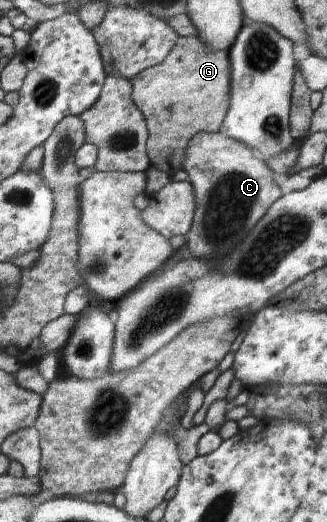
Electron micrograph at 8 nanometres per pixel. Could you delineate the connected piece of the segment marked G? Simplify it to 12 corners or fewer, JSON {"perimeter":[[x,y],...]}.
{"perimeter":[[183,36],[140,70],[149,159],[171,178],[193,137],[223,130],[229,52]]}

